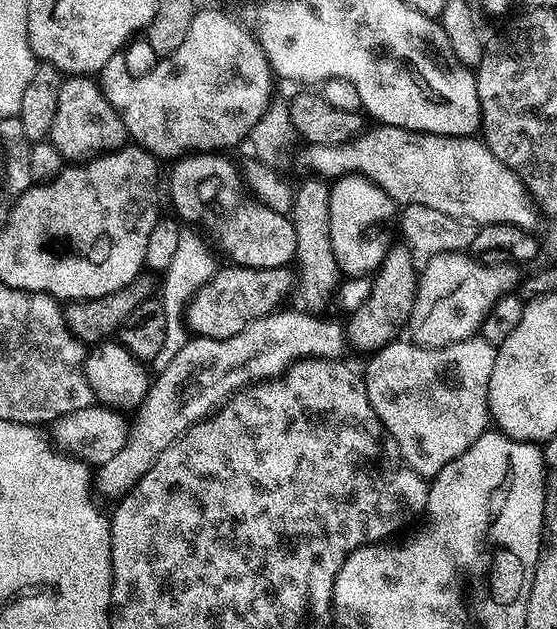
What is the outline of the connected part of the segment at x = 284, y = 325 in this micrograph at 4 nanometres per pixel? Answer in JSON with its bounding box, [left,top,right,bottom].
[93,309,345,499]

